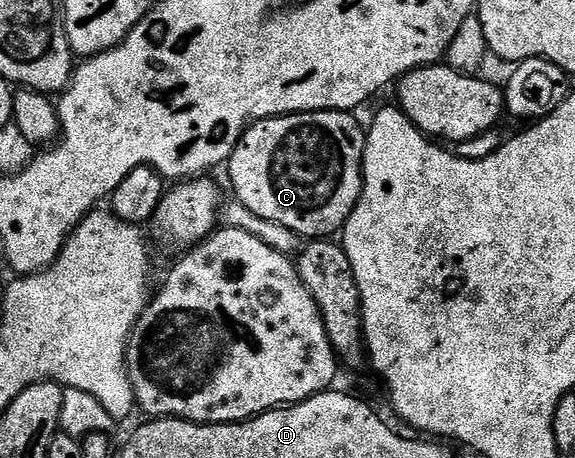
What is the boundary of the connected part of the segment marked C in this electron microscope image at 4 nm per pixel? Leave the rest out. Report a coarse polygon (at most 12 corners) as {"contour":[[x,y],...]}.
{"contour":[[344,110],[254,122],[236,201],[305,240],[361,199],[363,126]]}

